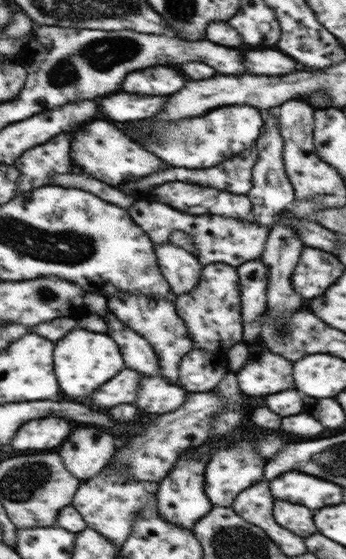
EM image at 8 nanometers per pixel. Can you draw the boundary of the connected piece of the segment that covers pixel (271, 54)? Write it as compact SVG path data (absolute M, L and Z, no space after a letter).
M262 49L262 51L248 51L244 55L244 65L254 75L286 75L306 69L304 65L296 63L292 57L284 55L276 49Z

